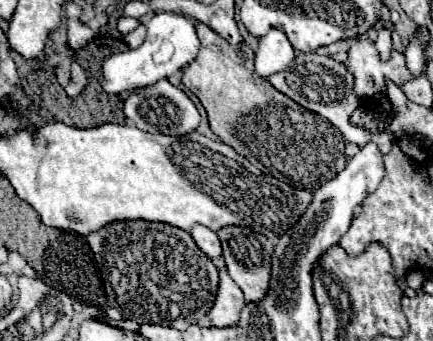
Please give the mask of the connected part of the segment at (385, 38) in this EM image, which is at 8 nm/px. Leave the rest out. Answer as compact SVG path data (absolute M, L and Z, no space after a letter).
M383 22L381 30L379 30L379 38L375 42L381 60L389 60L389 52L391 52L391 32L393 32L393 24L391 22Z

